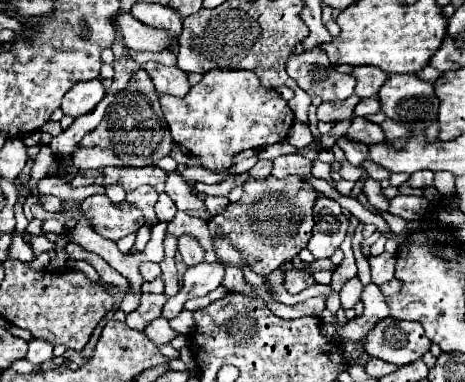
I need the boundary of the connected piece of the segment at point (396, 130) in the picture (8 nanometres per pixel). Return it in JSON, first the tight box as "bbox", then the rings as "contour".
{"bbox":[366,113,412,143],"contour":[[[384,113],[366,115],[366,119],[382,127],[382,131],[384,131],[384,135],[386,135],[384,143],[394,143],[394,141],[398,141],[398,139],[410,139],[410,135],[412,135],[412,133],[410,133],[406,127],[402,127],[402,125],[394,123],[394,121],[392,121],[390,117],[386,117]]]}

